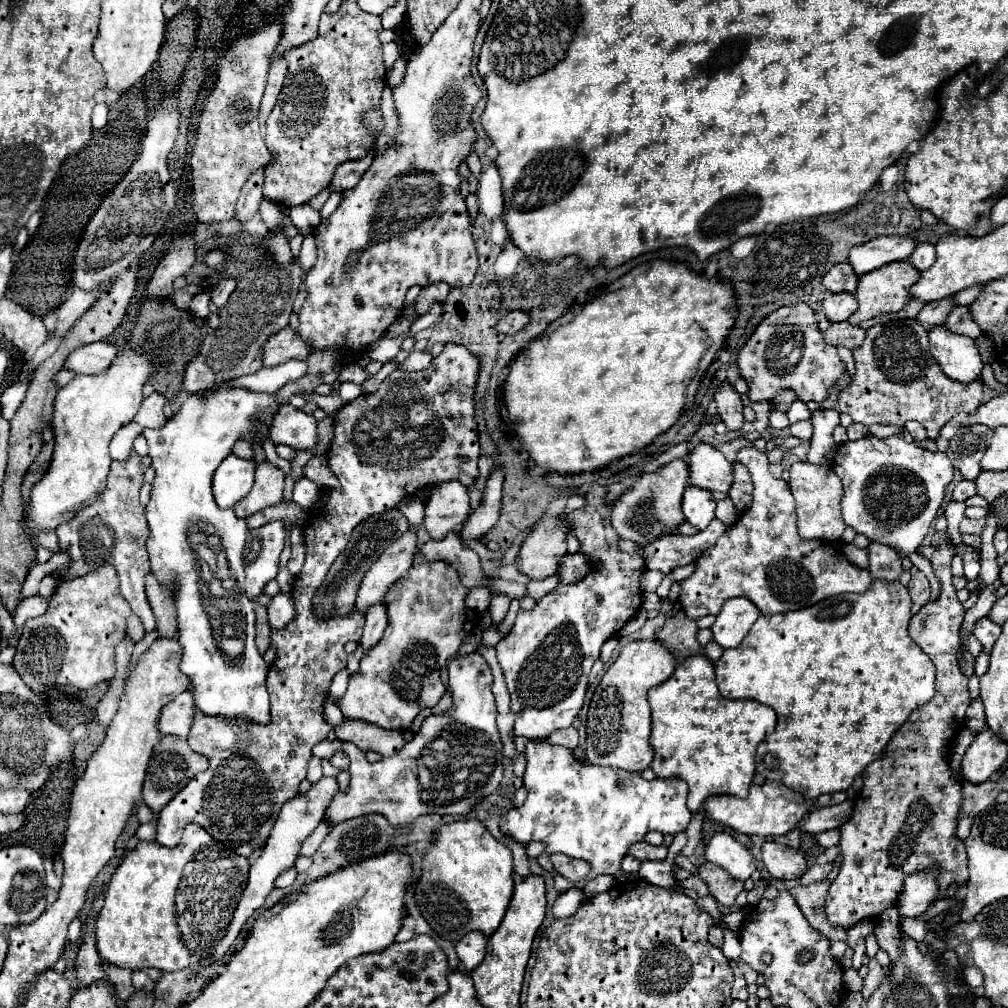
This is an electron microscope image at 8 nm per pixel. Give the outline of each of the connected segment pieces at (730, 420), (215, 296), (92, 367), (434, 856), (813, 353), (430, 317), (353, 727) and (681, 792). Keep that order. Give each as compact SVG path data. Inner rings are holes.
M723 384L717 390L715 402L719 406L719 416L727 430L739 430L743 426L743 404L741 396L731 388L731 384Z
M219 280L219 284L213 288L213 292L211 292L211 302L215 304L215 306L219 308L223 308L225 306L225 302L227 302L227 298L231 296L231 292L235 290L235 286L237 286L237 280Z
M93 342L83 348L75 348L65 360L65 370L75 374L99 374L111 366L117 352L119 348L107 342Z
M459 820L453 824L441 826L441 830L435 834L435 844L427 850L423 858L423 870L421 880L415 886L415 900L423 914L423 918L431 924L431 928L445 940L457 942L465 934L479 930L485 936L491 936L509 906L509 900L513 896L513 854L511 850L495 840L489 830L479 820Z
M807 304L783 306L769 314L739 352L737 368L749 386L751 402L771 402L783 390L793 390L803 402L823 402L839 378L845 376L845 364L837 348L823 344L815 314Z
M433 304L433 308L431 308L429 312L425 312L417 322L413 322L413 326L411 326L411 336L415 336L415 334L417 334L419 330L423 330L423 328L433 326L443 312L445 312L445 304Z
M345 720L341 726L337 726L333 730L337 732L339 738L353 742L363 752L375 750L381 756L391 756L391 754L399 752L399 748L405 746L405 738L403 738L401 732L387 732L387 730L367 726L367 724L359 724L359 722L353 722L353 720Z
M547 740L537 744L529 742L525 756L527 770L523 782L527 788L527 800L523 806L509 810L499 828L515 842L539 840L545 844L537 862L553 876L559 894L571 888L581 888L585 882L601 874L617 874L627 850L633 844L643 842L647 832L659 830L661 834L677 834L685 830L691 820L691 812L685 804L687 784L679 778L643 780L639 774L627 770L589 766L577 760L571 750L549 744ZM553 852L563 852L571 858L589 862L591 872L577 884L565 880L555 872L549 860Z

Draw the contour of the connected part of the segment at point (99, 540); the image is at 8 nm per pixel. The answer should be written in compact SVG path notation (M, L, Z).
M131 454L125 462L113 462L111 472L107 478L107 488L99 498L75 514L71 522L59 524L55 528L59 538L61 552L69 554L69 566L59 568L53 578L57 584L69 582L77 576L83 576L91 572L99 564L113 564L121 578L121 594L131 604L131 610L143 620L143 626L147 632L155 628L155 616L149 606L149 600L145 596L145 574L151 572L149 566L149 554L145 548L145 542L149 538L149 526L145 518L145 508L139 502L139 490L143 486L143 472L151 466L151 460L139 454Z

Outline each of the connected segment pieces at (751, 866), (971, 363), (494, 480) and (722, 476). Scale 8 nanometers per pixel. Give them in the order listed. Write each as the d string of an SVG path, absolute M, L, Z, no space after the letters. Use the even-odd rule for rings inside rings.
M717 832L705 848L707 862L719 864L737 880L747 880L757 870L757 860L731 834Z
M939 326L935 332L929 332L929 348L947 378L965 384L981 380L983 362L975 342L967 340L967 336L951 336L951 332Z
M495 468L485 482L483 488L483 498L479 508L467 518L463 532L461 532L461 540L475 540L475 538L483 538L491 526L495 526L495 522L499 520L499 510L501 510L501 488L503 488L503 478L505 472L501 468Z
M697 444L685 460L691 470L691 484L711 492L729 492L733 484L733 464L717 448Z

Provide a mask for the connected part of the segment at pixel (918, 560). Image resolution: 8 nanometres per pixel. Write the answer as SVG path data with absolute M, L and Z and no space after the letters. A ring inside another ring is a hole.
M907 554L909 556L909 560L913 562L913 566L917 568L917 570L921 570L923 574L925 574L925 578L929 580L929 584L931 584L931 598L937 598L939 596L939 578L935 576L935 572L933 572L933 568L931 568L931 562L927 560L927 558L923 558L921 554Z

